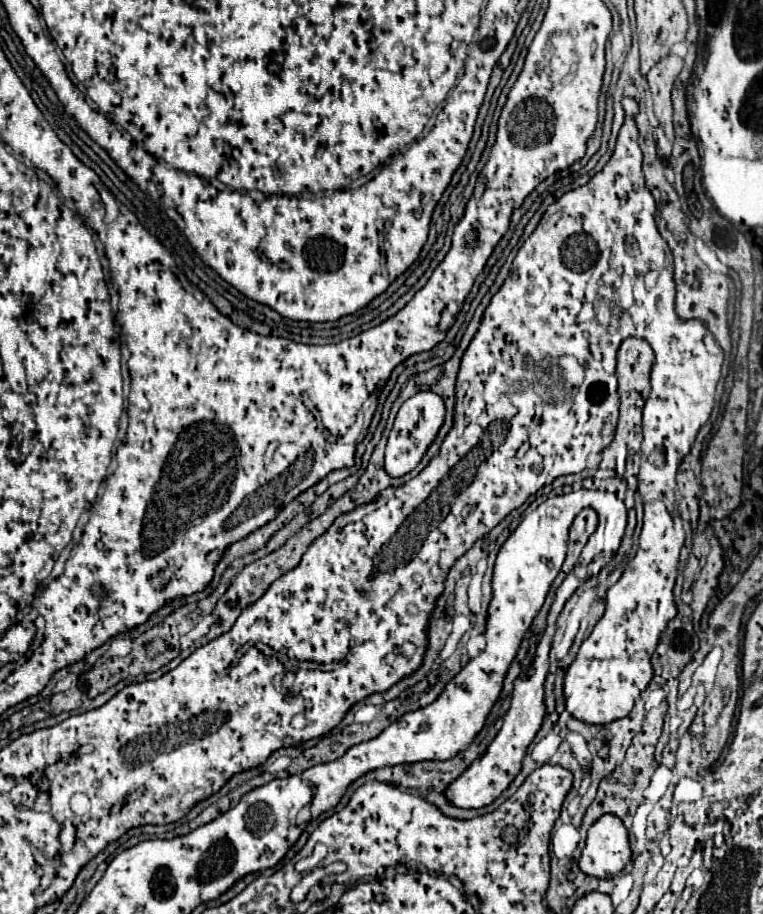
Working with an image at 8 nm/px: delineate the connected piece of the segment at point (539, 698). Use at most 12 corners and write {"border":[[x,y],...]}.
{"border":[[556,600],[536,648],[534,674],[516,682],[488,750],[454,780],[460,808],[494,802],[518,776],[546,716],[544,682]]}

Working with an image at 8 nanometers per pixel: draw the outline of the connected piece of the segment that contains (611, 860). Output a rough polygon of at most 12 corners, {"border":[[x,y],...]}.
{"border":[[616,814],[588,830],[580,868],[614,878],[632,860],[630,838]]}

